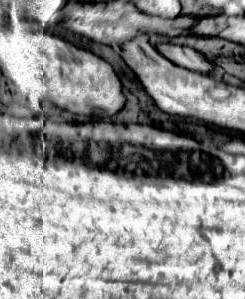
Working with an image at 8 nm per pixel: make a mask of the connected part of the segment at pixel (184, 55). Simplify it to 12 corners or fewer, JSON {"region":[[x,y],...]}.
{"region":[[160,44],[158,50],[174,64],[212,74],[212,62],[188,46]]}

